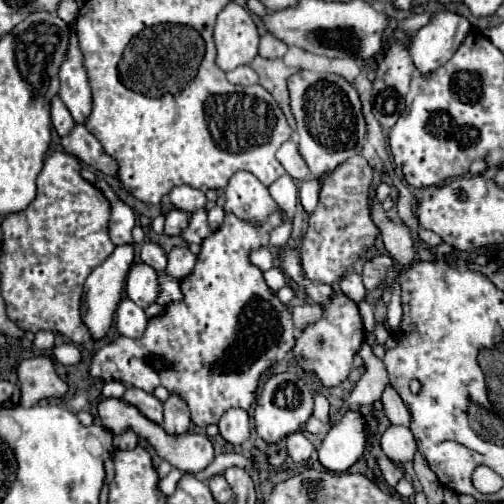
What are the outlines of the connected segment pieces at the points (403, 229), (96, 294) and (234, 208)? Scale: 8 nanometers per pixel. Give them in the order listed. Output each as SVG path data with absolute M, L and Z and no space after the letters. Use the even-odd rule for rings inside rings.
M373 198L371 204L371 218L379 228L387 254L399 266L409 266L413 262L413 240L411 240L409 226L403 224L401 220L391 220L377 198Z
M131 244L129 246L117 246L113 250L113 254L89 274L89 278L85 282L85 290L83 290L83 300L85 300L83 322L85 322L93 340L101 340L107 334L111 320L113 320L113 314L117 310L117 304L121 300L125 278L127 278L131 264L133 264L133 246Z
M237 172L231 176L225 188L223 210L227 214L235 214L243 222L257 226L277 212L279 206L269 196L267 186L261 184L251 172Z

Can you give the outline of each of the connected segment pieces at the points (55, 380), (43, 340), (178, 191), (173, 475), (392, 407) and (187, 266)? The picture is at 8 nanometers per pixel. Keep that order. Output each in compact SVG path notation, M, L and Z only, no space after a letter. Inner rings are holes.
M47 356L21 360L17 366L17 378L21 386L21 406L25 408L43 398L61 398L67 392L67 384L55 374L53 360Z
M41 330L41 332L35 334L33 344L35 344L35 348L39 348L39 350L49 350L49 348L53 348L53 340L55 340L55 336L53 336L51 332Z
M175 186L175 188L171 188L171 192L167 196L175 208L185 210L185 212L193 212L195 208L205 208L205 204L207 204L205 192L191 188L191 186Z
M173 468L161 482L159 482L159 486L161 486L161 492L165 494L165 496L171 496L173 492L175 492L175 486L177 486L177 482L179 482L179 478L181 478L181 472L177 470L177 468Z
M385 386L383 394L381 394L381 404L383 404L383 412L387 416L387 420L391 424L399 424L399 426L409 426L411 416L401 400L401 396L397 394L397 390L393 386Z
M179 246L179 248L173 248L169 254L167 254L167 276L173 278L173 280L183 280L185 276L191 274L193 266L195 266L195 256L189 252L189 248L185 246Z

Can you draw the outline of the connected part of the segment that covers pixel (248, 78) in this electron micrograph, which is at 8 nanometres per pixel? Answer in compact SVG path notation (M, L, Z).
M239 66L231 72L227 72L227 80L231 84L241 84L241 86L251 86L251 84L257 84L257 72L251 70L249 66Z

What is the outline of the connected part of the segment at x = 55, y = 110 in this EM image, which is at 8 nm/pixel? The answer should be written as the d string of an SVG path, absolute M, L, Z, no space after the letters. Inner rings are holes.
M59 96L51 98L51 122L53 122L55 130L59 132L59 136L69 134L69 130L75 126L73 116L69 114L69 110L65 108L65 104Z

